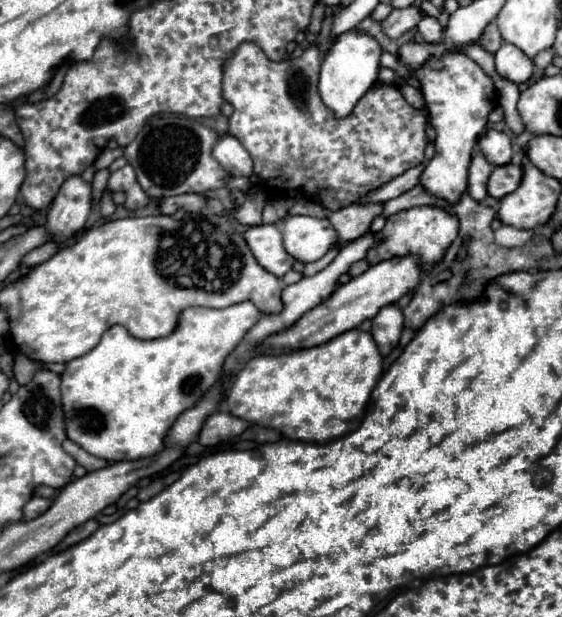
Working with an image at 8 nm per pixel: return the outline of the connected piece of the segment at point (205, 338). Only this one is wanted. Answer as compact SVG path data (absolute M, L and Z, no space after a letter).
M247 300L221 310L187 308L175 330L155 340L139 340L119 324L111 326L91 352L67 362L61 374L67 438L107 462L159 454L177 416L215 386L225 358L259 318L261 312Z

